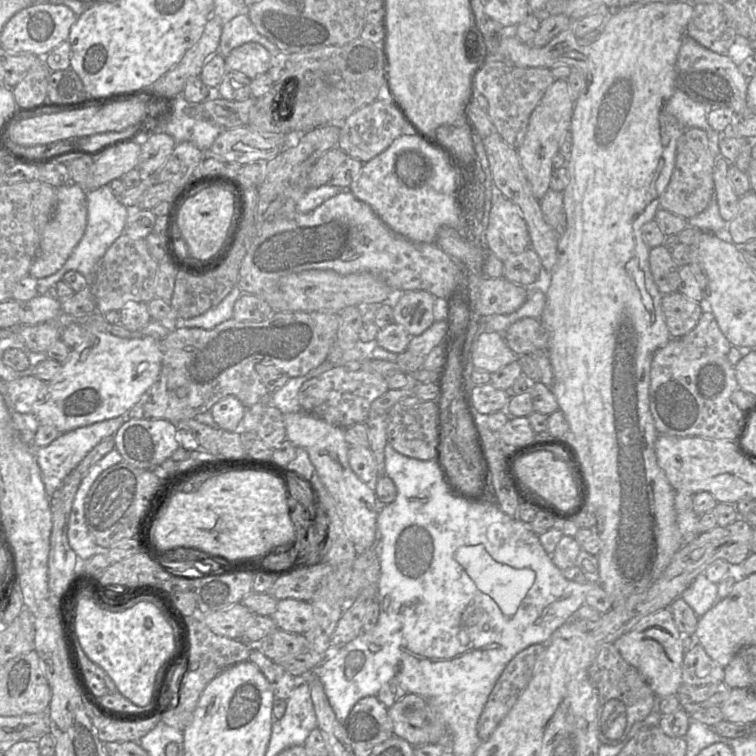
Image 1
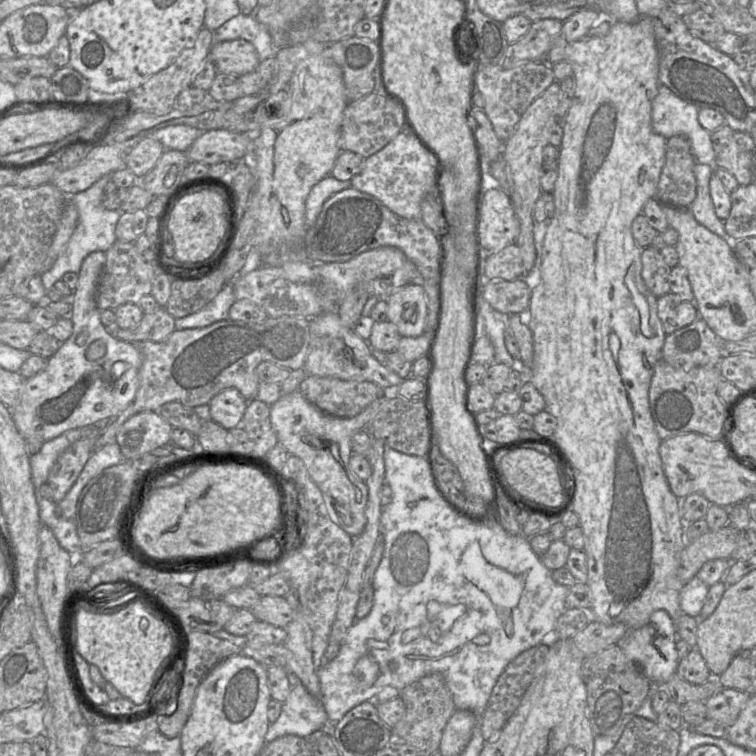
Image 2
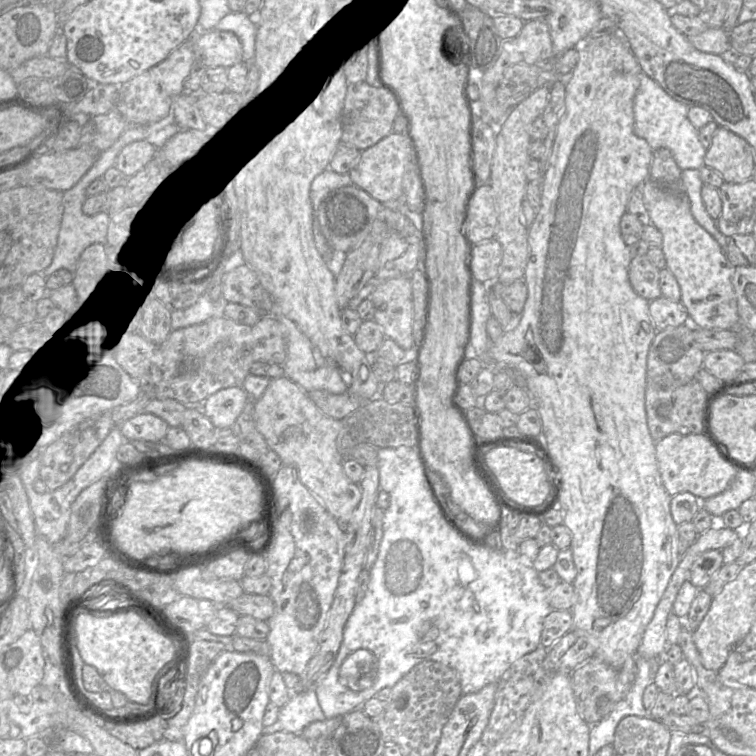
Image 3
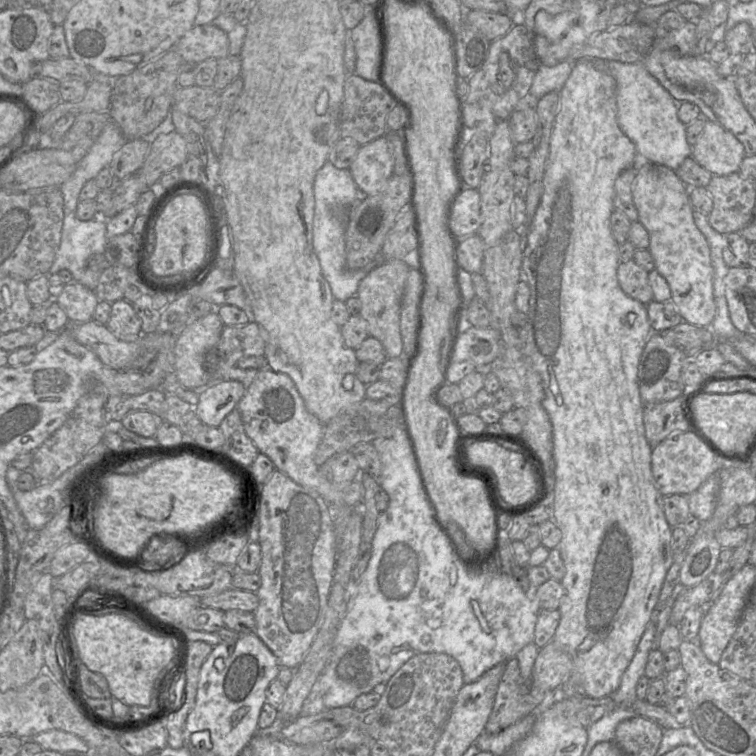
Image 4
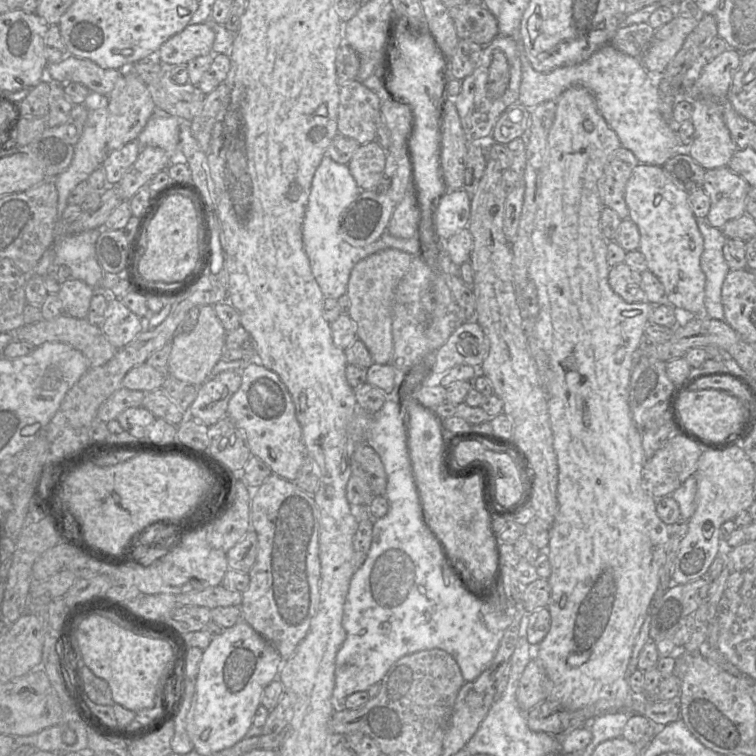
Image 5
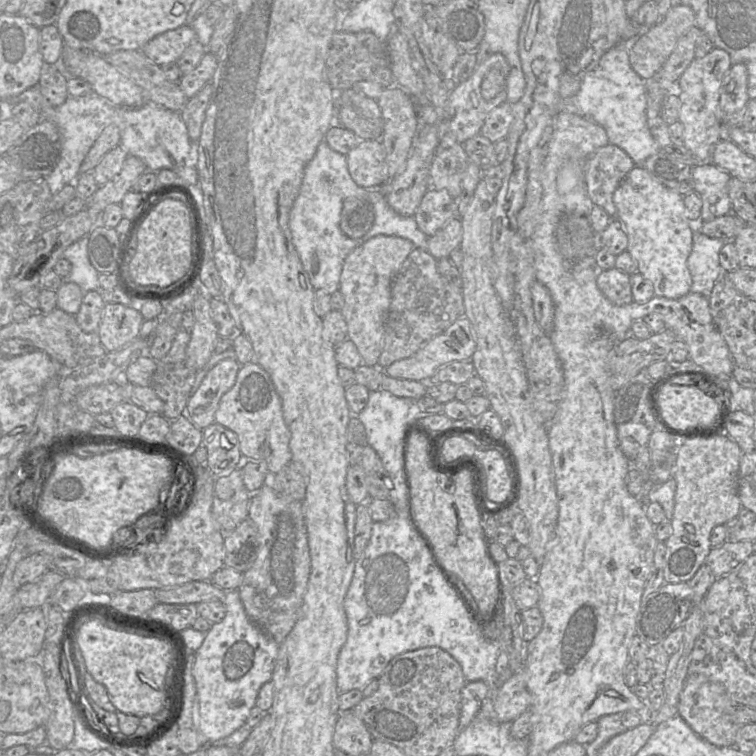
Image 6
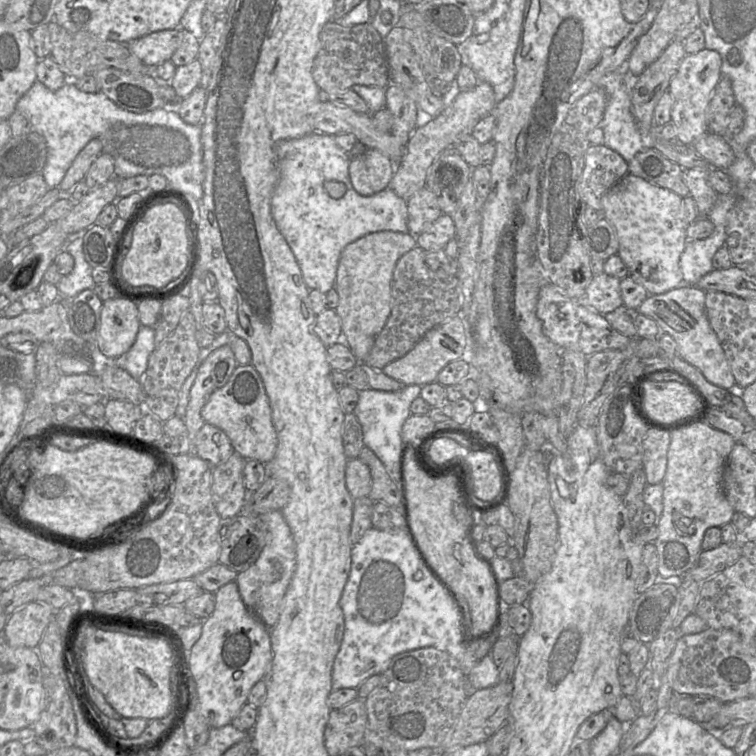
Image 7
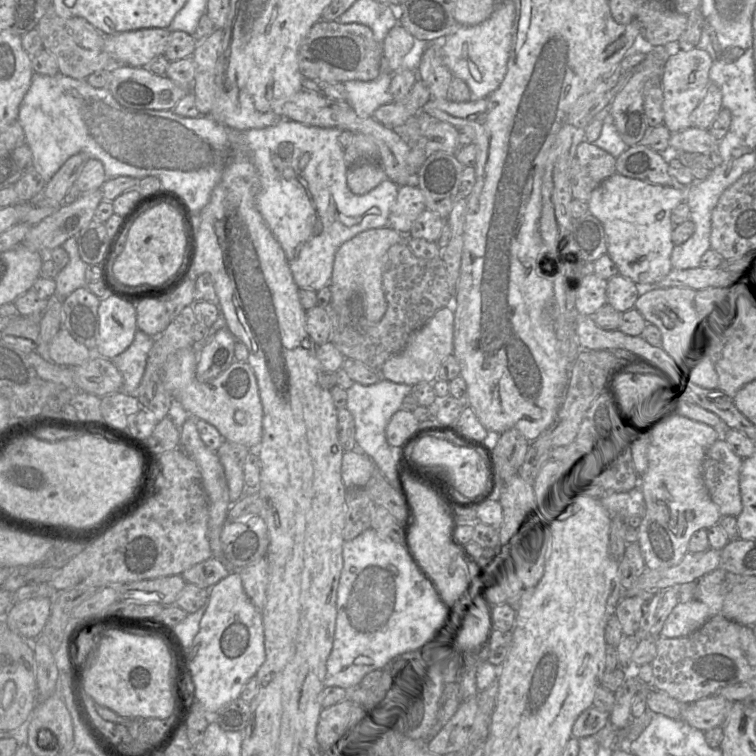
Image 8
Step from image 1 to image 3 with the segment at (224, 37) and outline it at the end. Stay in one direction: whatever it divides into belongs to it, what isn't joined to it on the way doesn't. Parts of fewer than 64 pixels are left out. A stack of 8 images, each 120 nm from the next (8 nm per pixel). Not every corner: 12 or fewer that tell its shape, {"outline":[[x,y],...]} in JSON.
{"outline":[[244,11],[230,12],[215,29],[233,32],[243,61],[255,57],[257,26]]}

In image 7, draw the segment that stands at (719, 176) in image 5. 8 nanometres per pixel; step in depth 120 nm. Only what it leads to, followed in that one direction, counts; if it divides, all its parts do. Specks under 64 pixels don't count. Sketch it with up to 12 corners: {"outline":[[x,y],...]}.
{"outline":[[709,168],[683,169],[683,181],[699,217],[708,216],[718,196]]}

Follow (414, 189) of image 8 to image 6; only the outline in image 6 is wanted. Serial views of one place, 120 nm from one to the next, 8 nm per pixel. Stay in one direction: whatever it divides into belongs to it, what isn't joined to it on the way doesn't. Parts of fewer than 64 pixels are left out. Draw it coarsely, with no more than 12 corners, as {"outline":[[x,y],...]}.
{"outline":[[430,188],[414,218],[428,237],[458,217],[457,200]]}

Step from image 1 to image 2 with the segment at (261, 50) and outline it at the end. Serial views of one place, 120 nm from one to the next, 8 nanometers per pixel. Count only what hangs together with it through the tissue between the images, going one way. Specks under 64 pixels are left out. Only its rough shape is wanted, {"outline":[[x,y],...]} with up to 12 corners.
{"outline":[[244,39],[214,43],[218,73],[242,76],[257,69],[254,45]]}

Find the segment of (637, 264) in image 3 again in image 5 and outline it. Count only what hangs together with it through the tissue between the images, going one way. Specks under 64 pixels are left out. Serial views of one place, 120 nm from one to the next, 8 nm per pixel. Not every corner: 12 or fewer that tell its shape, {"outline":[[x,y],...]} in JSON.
{"outline":[[624,262],[608,282],[628,303],[647,302],[641,273]]}

